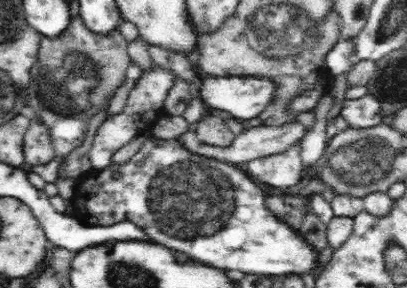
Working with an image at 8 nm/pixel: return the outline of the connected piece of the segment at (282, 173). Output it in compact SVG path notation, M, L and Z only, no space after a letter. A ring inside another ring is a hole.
M298 143L286 151L256 158L242 164L244 170L257 182L265 182L275 188L291 188L303 178L303 161Z

